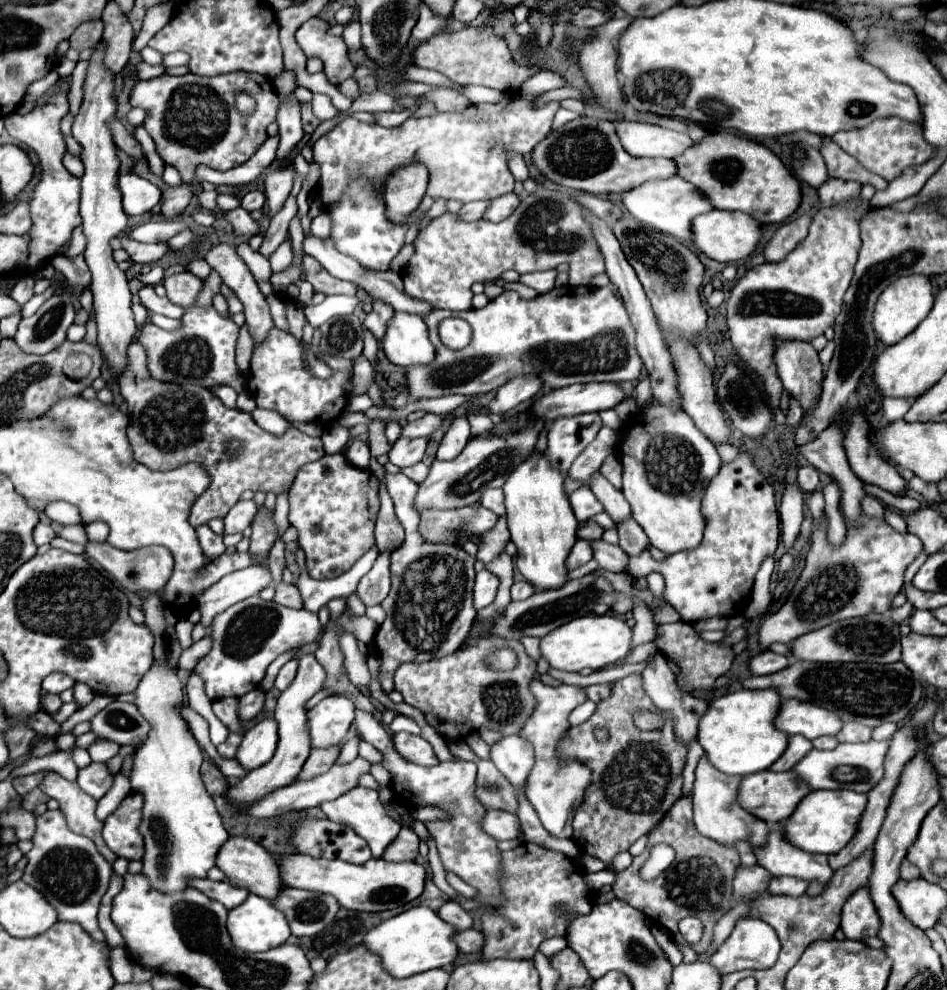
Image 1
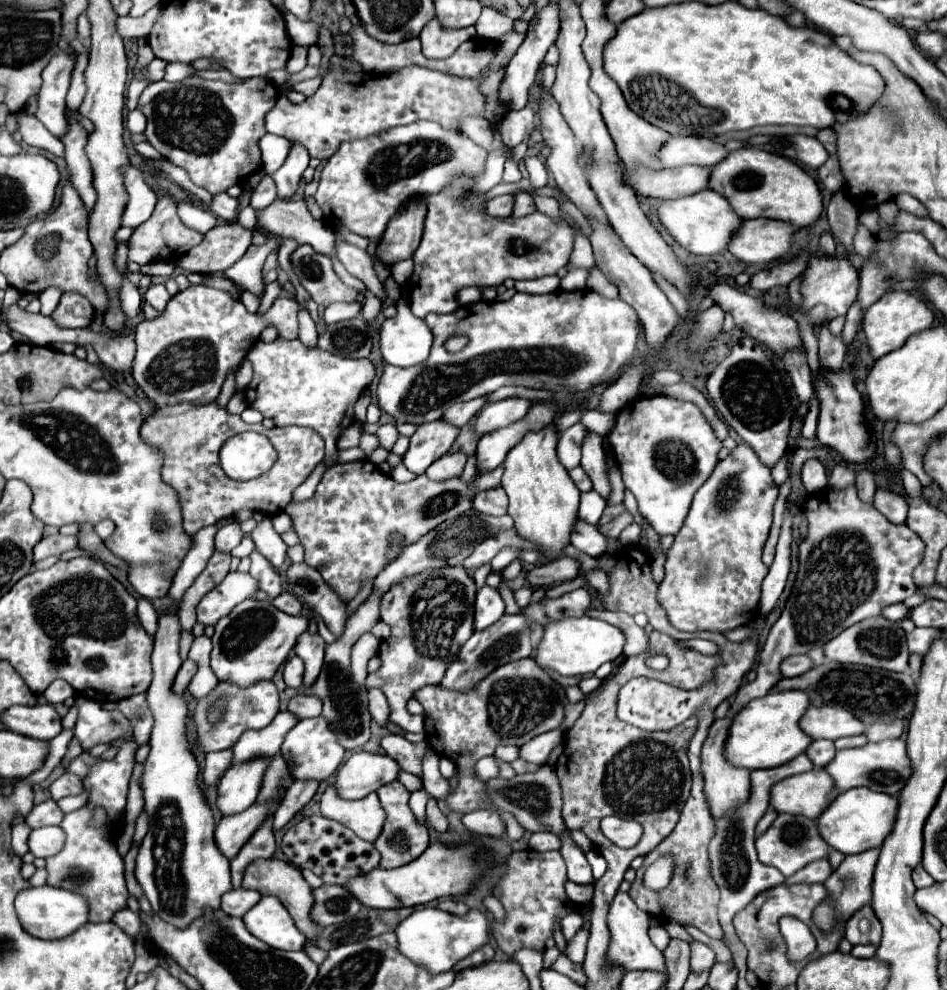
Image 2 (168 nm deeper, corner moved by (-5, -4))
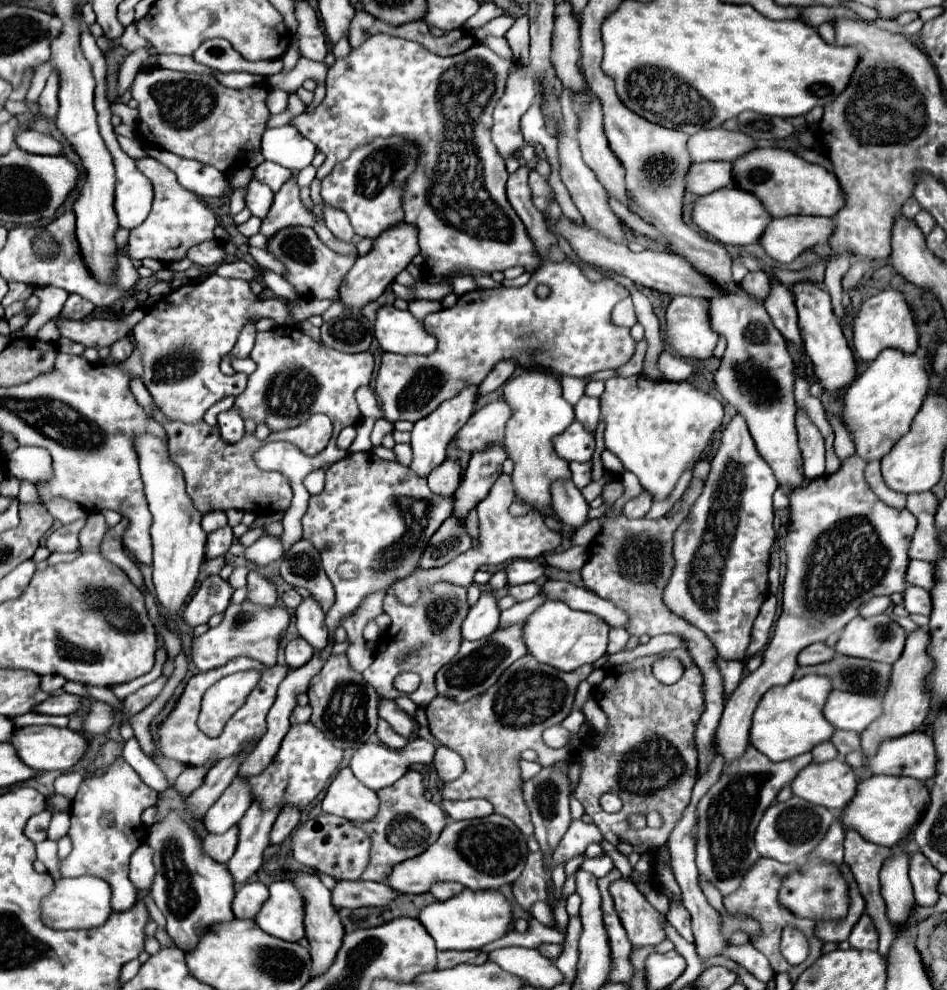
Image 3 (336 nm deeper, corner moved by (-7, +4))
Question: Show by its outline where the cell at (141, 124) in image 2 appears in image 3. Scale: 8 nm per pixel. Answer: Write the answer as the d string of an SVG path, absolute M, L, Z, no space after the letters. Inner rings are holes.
M113 103L113 105L111 105L111 113L113 113L113 115L119 115L121 121L123 121L123 123L129 123L129 125L135 125L135 121L137 121L137 117L139 117L139 111L137 111L137 109L131 109L131 107L125 105L125 103Z

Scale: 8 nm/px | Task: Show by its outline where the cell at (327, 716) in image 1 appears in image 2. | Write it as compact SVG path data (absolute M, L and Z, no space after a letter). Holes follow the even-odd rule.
M309 717L301 719L285 737L281 755L289 761L289 771L293 773L295 779L317 779L323 781L329 775L333 775L339 767L339 763L345 757L345 749L337 745L337 737L333 737L333 729L329 729L329 721L325 717Z

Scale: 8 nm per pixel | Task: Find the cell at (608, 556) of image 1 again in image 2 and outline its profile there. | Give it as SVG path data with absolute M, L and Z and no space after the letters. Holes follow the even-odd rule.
M577 521L571 545L591 557L603 557L607 553L607 539L597 531L597 527Z

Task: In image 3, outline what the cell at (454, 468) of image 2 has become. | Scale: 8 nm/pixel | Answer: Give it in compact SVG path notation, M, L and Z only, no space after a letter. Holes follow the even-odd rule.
M445 459L445 463L439 465L439 467L429 475L429 489L431 489L435 495L449 497L449 495L453 495L455 489L459 487L459 481L461 481L459 461Z

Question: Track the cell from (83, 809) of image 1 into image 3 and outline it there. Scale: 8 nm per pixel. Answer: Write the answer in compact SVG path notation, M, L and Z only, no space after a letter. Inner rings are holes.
M79 771L63 773L63 775L59 775L57 781L55 781L55 791L57 791L59 795L63 795L63 797L67 797L67 799L73 801L73 797L75 797L75 793L79 791L79 785L81 785L83 779L85 779L85 777L83 777L83 773L79 773Z

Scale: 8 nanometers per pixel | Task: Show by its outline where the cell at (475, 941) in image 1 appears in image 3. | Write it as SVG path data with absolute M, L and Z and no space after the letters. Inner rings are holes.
M439 951L437 953L437 969L449 969L461 963L483 965L487 961L487 953L479 951Z

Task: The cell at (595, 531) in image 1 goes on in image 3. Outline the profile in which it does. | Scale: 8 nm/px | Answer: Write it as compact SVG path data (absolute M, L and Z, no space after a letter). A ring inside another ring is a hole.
M643 489L641 495L637 495L637 497L633 497L633 499L629 499L629 501L625 503L623 513L625 513L629 519L645 517L645 515L649 513L651 505L653 505L653 497L651 497L651 493L647 493L647 491Z

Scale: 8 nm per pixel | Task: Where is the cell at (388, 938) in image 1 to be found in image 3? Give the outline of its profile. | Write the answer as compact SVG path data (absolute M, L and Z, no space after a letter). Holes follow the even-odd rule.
M463 889L461 893L457 893L455 897L451 897L447 901L441 901L441 903L435 901L433 905L427 905L421 911L419 921L425 925L429 935L435 939L439 951L481 949L483 945L487 945L495 939L501 939L509 931L509 925L513 923L513 907L501 891Z

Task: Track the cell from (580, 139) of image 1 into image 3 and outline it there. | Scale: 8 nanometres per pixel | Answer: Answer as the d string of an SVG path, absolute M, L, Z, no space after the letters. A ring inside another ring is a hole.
M723 161L695 163L687 173L687 189L695 195L707 195L715 189L733 185L733 165Z

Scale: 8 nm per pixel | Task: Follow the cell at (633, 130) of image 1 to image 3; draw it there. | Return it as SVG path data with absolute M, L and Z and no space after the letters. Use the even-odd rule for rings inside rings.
M717 127L717 129L703 129L695 135L691 135L687 149L689 149L691 159L695 163L699 163L699 161L735 161L737 157L755 149L755 141L751 137L739 133L739 131L727 131L723 127Z

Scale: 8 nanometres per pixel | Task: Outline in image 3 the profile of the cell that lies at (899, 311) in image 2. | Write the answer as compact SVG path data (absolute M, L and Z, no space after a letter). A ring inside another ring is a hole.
M887 289L861 303L859 313L853 321L853 347L863 361L873 361L883 349L899 349L903 353L917 351L917 327L903 293Z

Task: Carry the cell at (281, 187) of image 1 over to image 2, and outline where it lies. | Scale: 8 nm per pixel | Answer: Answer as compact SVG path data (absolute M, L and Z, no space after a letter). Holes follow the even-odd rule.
M239 223L215 225L203 235L203 241L197 247L177 261L177 265L189 273L223 273L225 267L233 265L245 253L253 233L255 229L247 229Z

